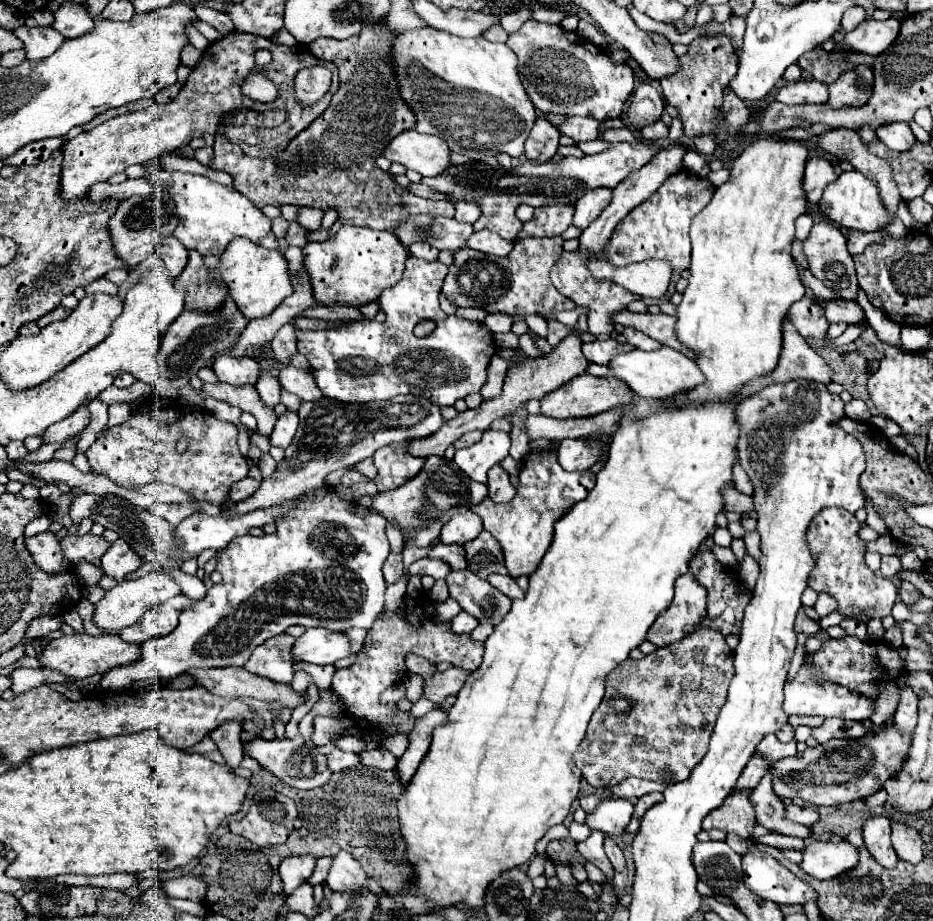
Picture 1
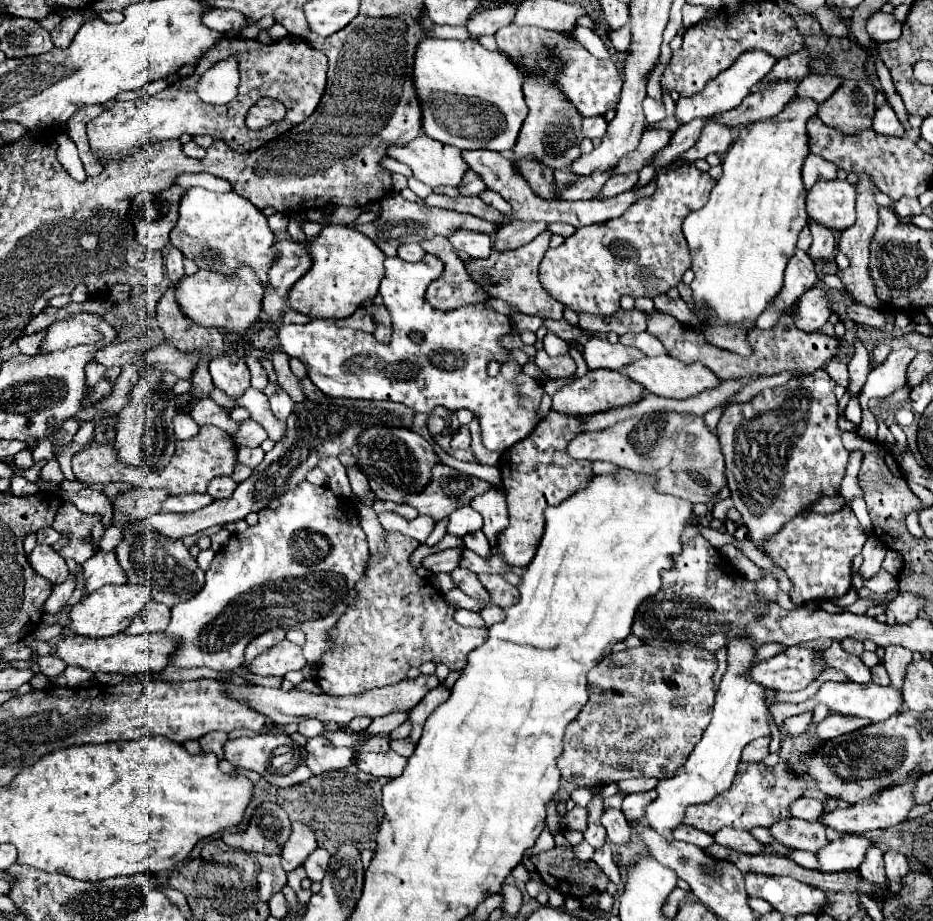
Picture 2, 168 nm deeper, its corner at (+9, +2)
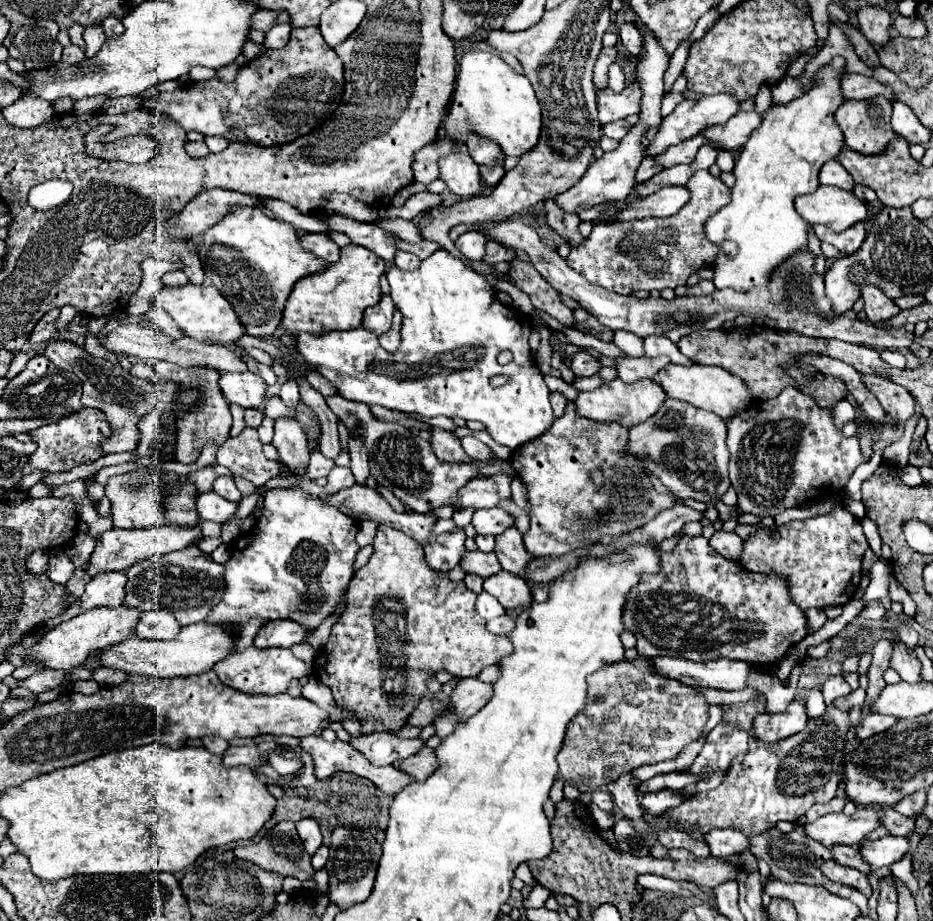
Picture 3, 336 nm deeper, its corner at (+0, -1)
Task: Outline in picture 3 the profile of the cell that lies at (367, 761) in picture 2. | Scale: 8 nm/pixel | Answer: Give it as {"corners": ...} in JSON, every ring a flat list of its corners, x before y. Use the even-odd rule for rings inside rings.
{"corners":[[423,748,421,752,417,752,415,756,411,756,411,758,407,758,407,760,401,760,401,762,395,762,393,764,395,768,399,768,399,770,403,770,405,774,409,774,413,780,417,780,417,782,423,782,431,772,433,772,433,768,437,768,437,764,435,764,435,754,433,754,433,750,431,748]]}

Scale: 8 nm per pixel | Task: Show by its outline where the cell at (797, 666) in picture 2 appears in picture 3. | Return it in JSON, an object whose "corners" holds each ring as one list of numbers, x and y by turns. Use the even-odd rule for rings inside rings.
{"corners":[[653,658,655,668,665,676,675,676,691,686,709,686,719,690,743,690,749,680,749,664,735,660,713,660,713,662,691,662,685,658]]}

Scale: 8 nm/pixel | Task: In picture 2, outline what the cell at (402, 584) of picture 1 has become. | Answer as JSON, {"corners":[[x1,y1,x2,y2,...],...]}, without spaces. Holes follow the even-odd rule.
{"corners":[[442,519,442,521,438,521,436,523,436,527,434,527,434,531,432,531,432,535,426,539,426,543,432,547,432,545,436,545,444,535,446,535,446,521,448,519]]}

